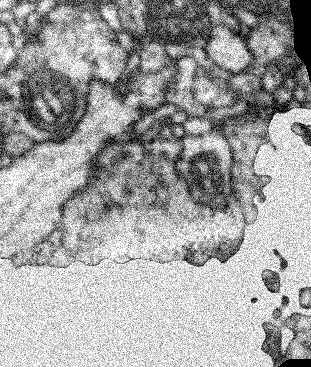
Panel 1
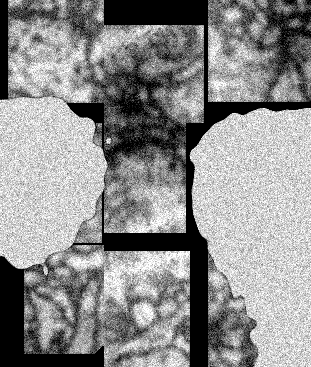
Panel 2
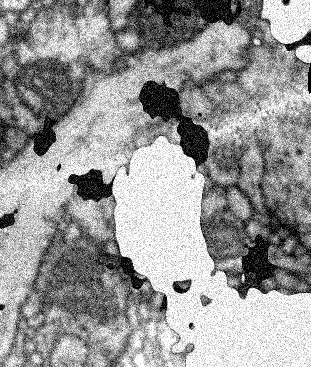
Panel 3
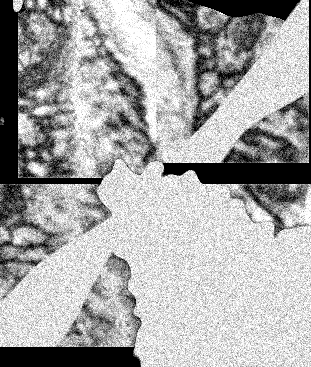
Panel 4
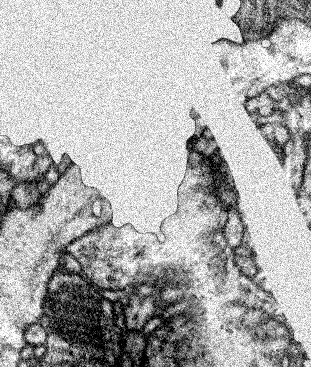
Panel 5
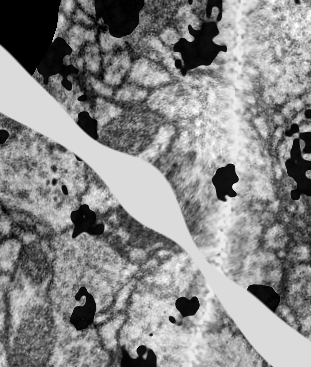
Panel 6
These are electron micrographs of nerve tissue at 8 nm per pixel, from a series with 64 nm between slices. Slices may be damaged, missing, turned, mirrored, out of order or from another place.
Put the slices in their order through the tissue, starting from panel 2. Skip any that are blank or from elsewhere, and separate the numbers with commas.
2, 6, 1, 4, 3, 5

